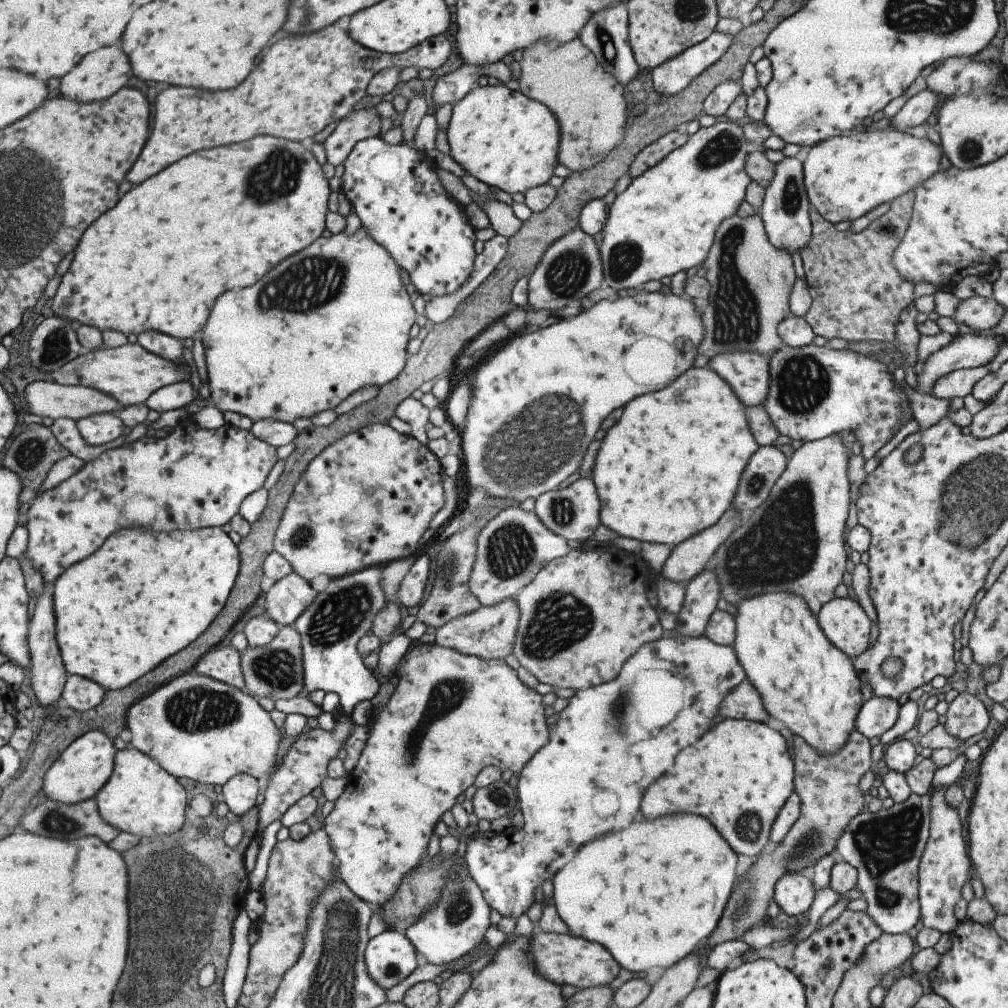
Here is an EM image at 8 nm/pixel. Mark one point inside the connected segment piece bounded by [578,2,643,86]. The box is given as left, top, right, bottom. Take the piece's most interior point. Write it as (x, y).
(605, 34)

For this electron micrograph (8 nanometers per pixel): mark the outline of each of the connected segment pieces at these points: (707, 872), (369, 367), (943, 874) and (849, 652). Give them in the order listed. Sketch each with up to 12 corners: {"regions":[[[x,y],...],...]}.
{"regions":[[[705,818],[639,820],[552,876],[571,936],[629,972],[713,932],[737,854]],[[363,226],[219,295],[211,401],[310,419],[403,368],[415,323]],[[945,788],[929,793],[918,864],[921,924],[950,933],[970,860]],[[835,597],[816,619],[850,659],[867,648],[871,622],[855,600]]]}

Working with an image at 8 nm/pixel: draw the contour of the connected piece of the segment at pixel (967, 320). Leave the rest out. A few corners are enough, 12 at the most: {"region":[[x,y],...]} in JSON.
{"region":[[971,296],[951,317],[971,330],[995,328],[1005,308],[993,297]]}

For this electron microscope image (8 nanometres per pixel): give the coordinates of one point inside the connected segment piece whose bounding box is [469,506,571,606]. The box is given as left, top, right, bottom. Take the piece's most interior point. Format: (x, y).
(513, 545)

